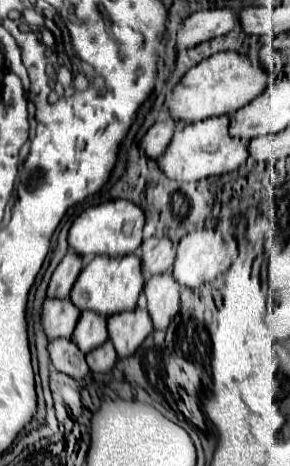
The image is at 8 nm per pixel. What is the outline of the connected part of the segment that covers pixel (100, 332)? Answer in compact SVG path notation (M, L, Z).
M83 311L79 317L79 323L75 327L73 341L83 353L91 353L93 349L101 347L103 343L109 341L109 331L107 331L107 317L93 313L93 311Z

